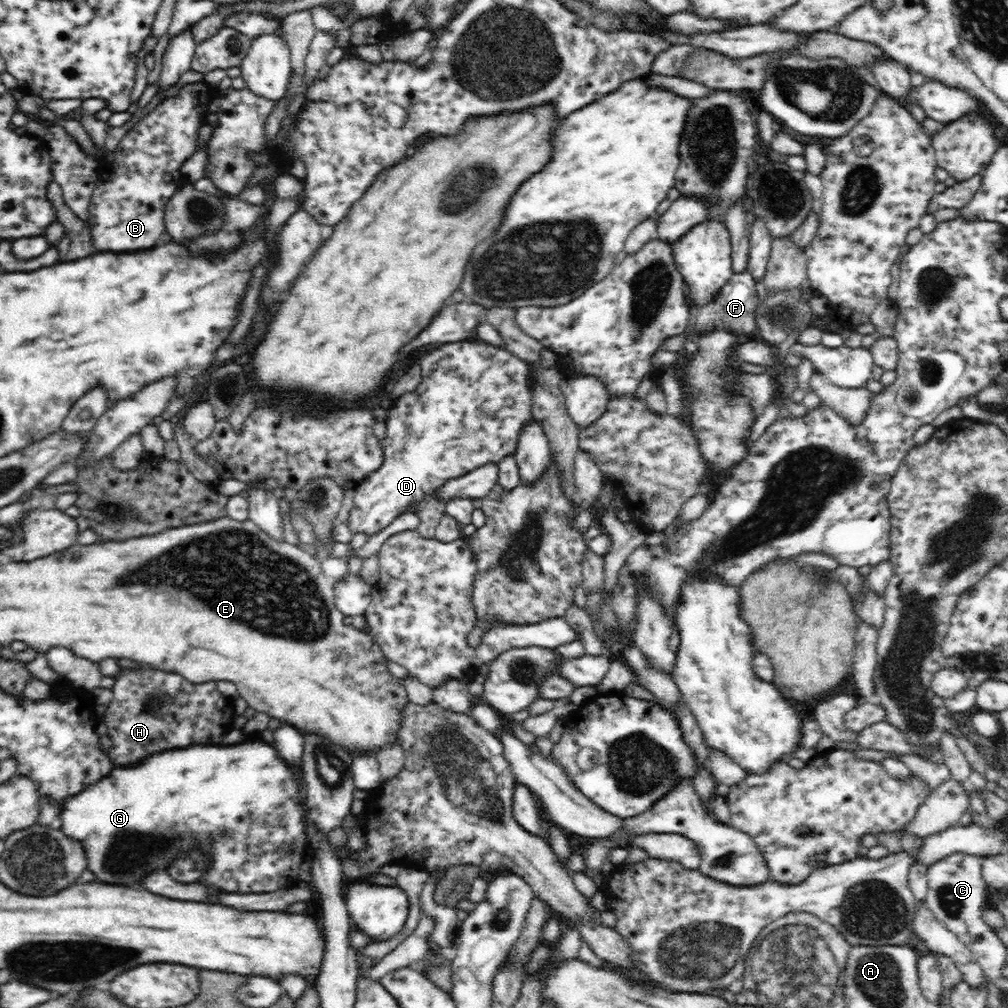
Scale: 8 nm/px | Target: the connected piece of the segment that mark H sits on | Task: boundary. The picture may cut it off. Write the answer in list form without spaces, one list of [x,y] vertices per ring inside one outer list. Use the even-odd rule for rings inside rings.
[[[154,668],[142,672],[122,670],[115,679],[111,689],[114,698],[101,717],[112,740],[108,754],[113,766],[134,766],[142,762],[142,758],[170,748],[186,748],[194,744],[216,746],[229,732],[228,728],[232,728],[230,720],[236,717],[232,702],[236,700],[222,695],[214,681],[196,685],[182,680],[178,674]],[[196,708],[200,708],[200,718],[196,716]]]

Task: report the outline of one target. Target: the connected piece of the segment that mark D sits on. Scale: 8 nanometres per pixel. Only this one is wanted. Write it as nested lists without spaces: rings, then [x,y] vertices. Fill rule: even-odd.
[[[479,338],[462,340],[462,342],[442,343],[440,347],[434,349],[430,354],[422,356],[422,358],[418,360],[418,364],[420,364],[421,382],[417,388],[411,393],[406,393],[400,398],[397,398],[392,402],[392,406],[387,408],[387,417],[384,421],[387,435],[384,439],[379,440],[380,445],[382,445],[382,453],[384,453],[382,466],[380,466],[378,470],[374,470],[372,474],[368,474],[355,488],[353,507],[351,508],[350,516],[346,522],[350,532],[353,532],[353,534],[356,534],[356,532],[364,532],[366,536],[372,536],[372,534],[376,534],[376,532],[380,532],[380,530],[384,530],[386,526],[392,524],[398,516],[408,512],[410,508],[413,508],[414,514],[420,518],[417,531],[424,538],[435,538],[434,532],[436,532],[436,526],[440,524],[440,518],[444,516],[446,506],[446,503],[440,500],[440,497],[436,495],[436,490],[438,490],[446,480],[460,478],[460,476],[472,472],[472,470],[479,466],[484,466],[484,464],[488,463],[497,463],[506,456],[513,456],[516,452],[516,448],[518,448],[520,432],[522,432],[523,427],[532,420],[531,408],[533,392],[531,388],[530,371],[524,361],[515,357],[506,348],[498,348]]]

